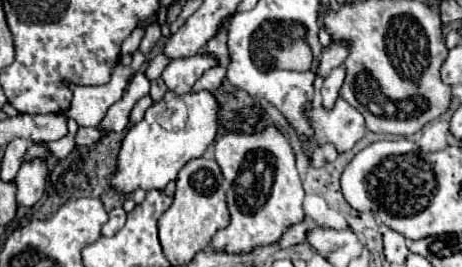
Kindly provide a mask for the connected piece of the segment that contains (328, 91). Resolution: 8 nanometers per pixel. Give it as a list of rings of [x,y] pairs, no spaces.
[[[340,65],[340,67],[336,67],[336,69],[324,79],[324,85],[322,85],[320,93],[322,93],[322,105],[324,105],[326,109],[330,109],[330,107],[334,105],[334,101],[338,99],[338,91],[340,91],[340,87],[342,87],[342,83],[344,83],[344,77],[346,77],[346,69]]]

